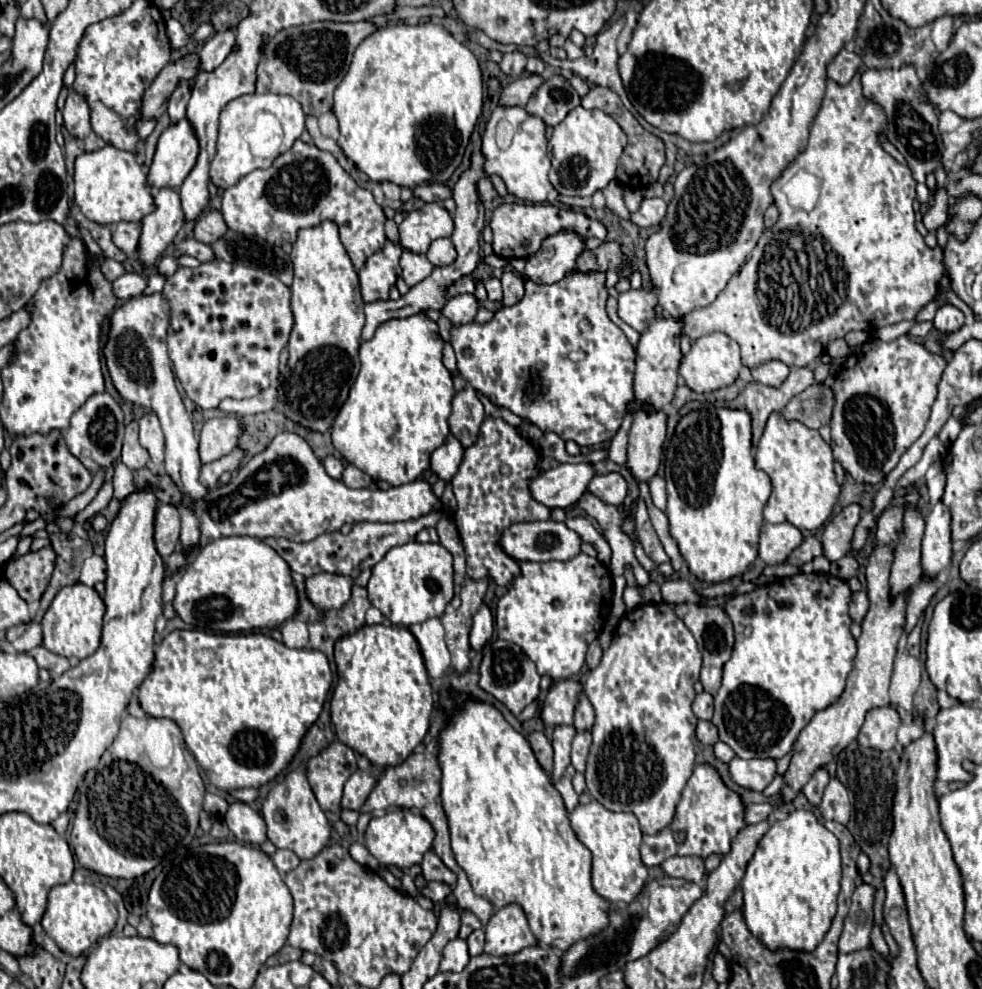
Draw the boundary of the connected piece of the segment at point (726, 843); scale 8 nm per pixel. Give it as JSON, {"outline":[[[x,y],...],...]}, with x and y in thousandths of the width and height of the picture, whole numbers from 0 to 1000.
{"outline":[[[713,772],[707,777],[695,807],[688,817],[688,825],[680,837],[666,845],[656,845],[652,863],[656,876],[672,876],[676,870],[684,866],[715,866],[721,868],[723,863],[739,863],[747,845],[758,837],[758,813],[752,803],[741,799],[733,789],[733,783],[721,775]]]}

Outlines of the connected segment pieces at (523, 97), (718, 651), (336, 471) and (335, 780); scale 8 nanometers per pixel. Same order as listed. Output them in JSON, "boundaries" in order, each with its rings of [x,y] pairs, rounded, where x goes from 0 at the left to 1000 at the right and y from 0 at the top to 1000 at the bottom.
{"boundaries":[[[[534,77],[523,83],[519,83],[515,89],[511,89],[509,95],[509,109],[519,109],[519,107],[534,107],[536,101],[546,93],[546,89],[552,85],[552,77]]],[[[688,611],[686,619],[690,625],[695,625],[695,629],[701,633],[701,637],[707,641],[707,645],[711,649],[711,655],[717,663],[713,690],[719,700],[727,702],[733,696],[735,675],[737,675],[739,667],[743,667],[745,655],[747,655],[747,635],[743,631],[743,623],[739,623],[739,617],[733,613],[721,615],[721,613],[713,613],[713,611]]],[[[332,461],[330,473],[332,473],[332,477],[334,477],[338,483],[346,483],[346,479],[348,479],[348,475],[350,475],[348,467],[346,467],[344,463],[340,463],[340,461]]],[[[344,748],[314,768],[314,789],[330,821],[346,817],[348,797],[363,779],[360,758]]]]}

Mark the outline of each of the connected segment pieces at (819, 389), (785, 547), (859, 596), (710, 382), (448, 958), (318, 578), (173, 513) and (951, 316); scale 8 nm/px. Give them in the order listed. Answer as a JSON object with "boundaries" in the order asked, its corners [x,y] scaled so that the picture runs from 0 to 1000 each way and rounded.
{"boundaries":[[[[827,388],[802,406],[796,421],[800,421],[800,425],[813,425],[821,429],[821,433],[835,433],[839,429],[845,429],[847,411],[847,394],[839,388]]],[[[780,528],[774,536],[774,564],[780,570],[796,570],[802,560],[815,552],[819,546],[819,542],[815,540],[813,534],[809,534],[807,530],[784,530]]],[[[878,595],[876,599],[872,599],[870,603],[868,603],[868,609],[866,609],[866,625],[870,627],[870,629],[878,629],[878,625],[882,623],[882,619],[884,619],[884,601],[882,601],[882,597]]],[[[725,336],[725,338],[719,338],[719,340],[711,342],[705,348],[703,356],[695,360],[692,370],[690,370],[690,378],[697,382],[697,386],[703,394],[707,394],[707,396],[725,396],[729,392],[743,390],[752,382],[754,372],[756,372],[756,366],[754,366],[752,348],[735,336]]],[[[464,948],[454,954],[450,973],[448,973],[448,981],[450,983],[470,983],[477,975],[477,969],[479,967],[477,967],[477,959],[475,959],[475,950]]],[[[322,580],[312,586],[312,603],[326,619],[348,615],[356,605],[356,595],[360,586],[342,580]]],[[[161,510],[157,526],[157,548],[165,564],[173,562],[183,546],[183,520],[179,512]]],[[[959,309],[955,315],[953,315],[953,322],[951,322],[951,332],[959,338],[967,338],[967,336],[974,336],[978,330],[982,328],[982,317],[974,311],[974,309]]]]}

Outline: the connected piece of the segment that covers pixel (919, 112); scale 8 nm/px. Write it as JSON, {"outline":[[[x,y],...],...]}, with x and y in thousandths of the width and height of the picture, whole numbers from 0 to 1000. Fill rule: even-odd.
{"outline":[[[929,65],[919,67],[914,71],[908,70],[884,70],[878,74],[878,89],[880,95],[892,105],[896,105],[904,117],[902,138],[906,146],[910,146],[925,162],[925,170],[931,176],[931,182],[941,186],[943,176],[951,174],[957,168],[959,162],[959,138],[955,133],[955,115],[953,111],[941,103],[941,97],[937,93],[937,81],[933,77],[933,71]]]}

